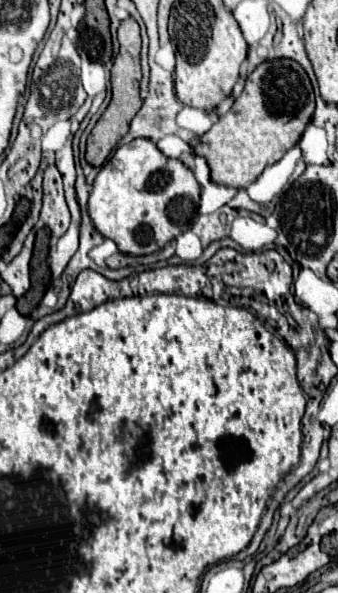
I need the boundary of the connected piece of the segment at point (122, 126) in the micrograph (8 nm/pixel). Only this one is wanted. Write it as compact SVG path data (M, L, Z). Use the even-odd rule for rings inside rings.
M126 19L126 21L120 23L118 41L120 41L120 51L114 59L112 77L110 77L112 101L106 107L106 111L102 113L102 117L98 119L98 123L94 125L94 129L88 137L88 145L86 145L86 161L92 167L102 167L104 165L110 151L128 133L130 121L134 119L134 115L138 113L138 109L142 105L142 99L140 99L140 79L142 79L142 71L140 71L140 27L134 19Z

